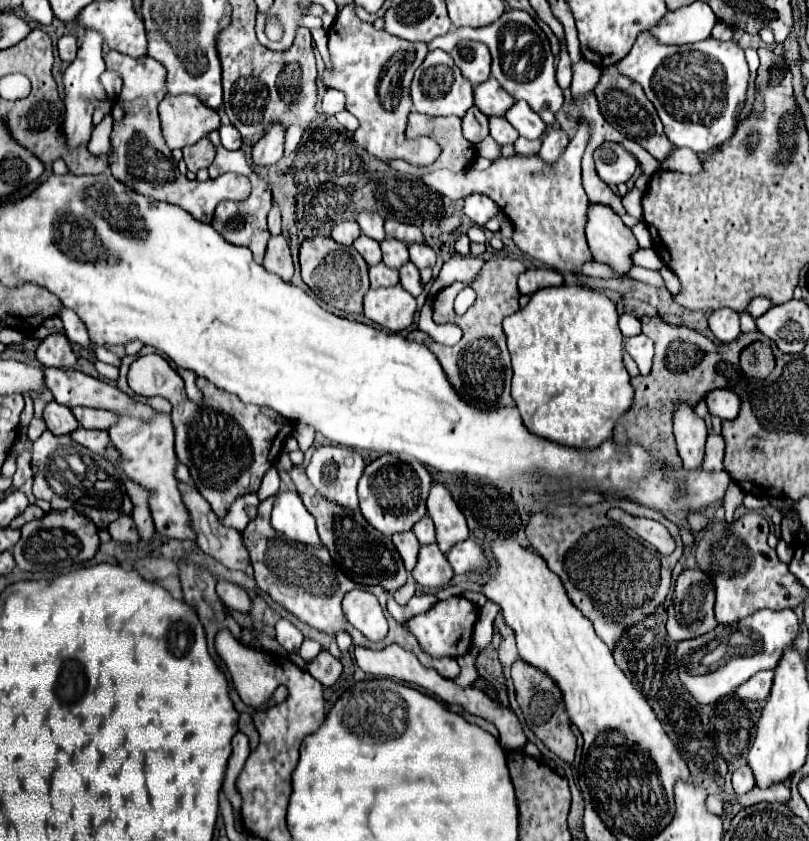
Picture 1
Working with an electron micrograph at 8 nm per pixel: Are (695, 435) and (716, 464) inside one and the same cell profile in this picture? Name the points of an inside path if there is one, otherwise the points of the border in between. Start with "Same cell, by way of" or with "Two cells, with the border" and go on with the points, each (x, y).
Two cells, with the border (702, 466), (703, 458), (705, 455), (705, 444), (707, 441), (708, 431)

